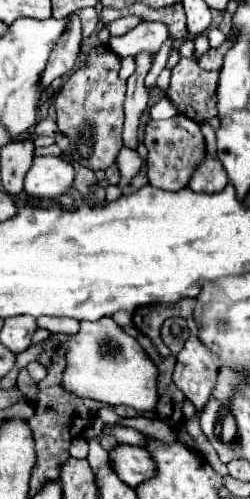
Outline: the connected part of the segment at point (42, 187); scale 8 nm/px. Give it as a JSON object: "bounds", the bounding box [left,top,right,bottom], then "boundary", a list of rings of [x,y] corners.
{"bounds":[24,157,74,199],"boundary":[[[34,157],[34,165],[26,175],[24,191],[34,197],[56,199],[72,189],[74,167],[60,157]]]}

